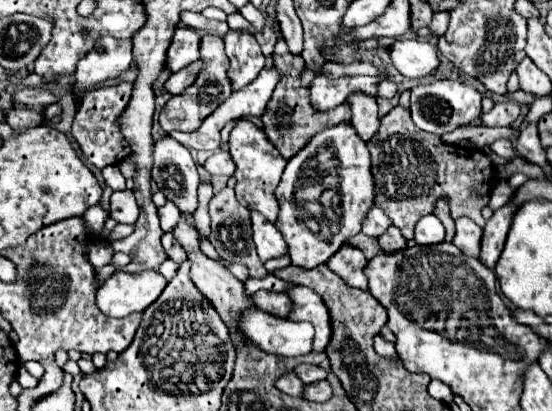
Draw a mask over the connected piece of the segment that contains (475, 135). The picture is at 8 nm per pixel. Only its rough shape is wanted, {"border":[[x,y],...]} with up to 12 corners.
{"border":[[460,126],[442,140],[460,144],[470,140],[484,148],[498,138],[518,136],[514,128]]}

